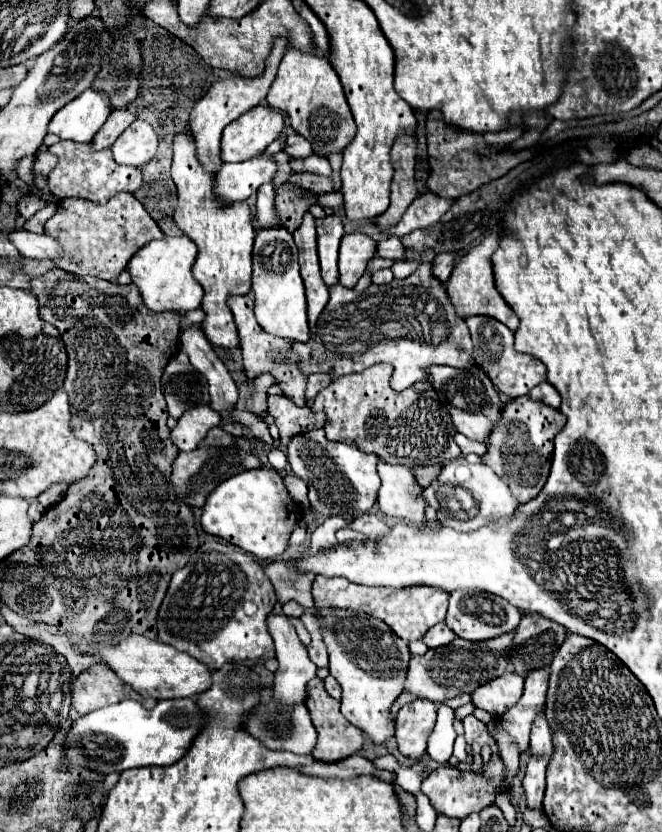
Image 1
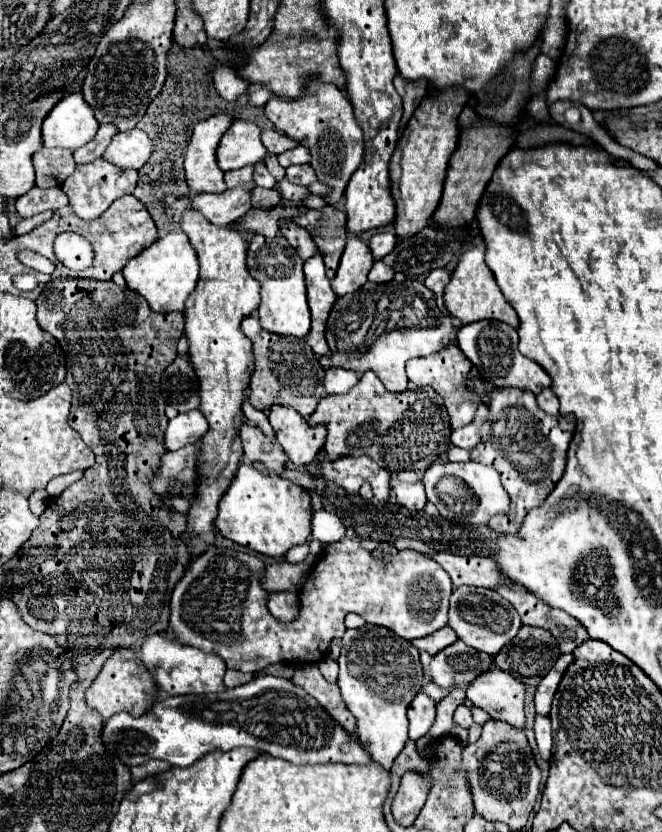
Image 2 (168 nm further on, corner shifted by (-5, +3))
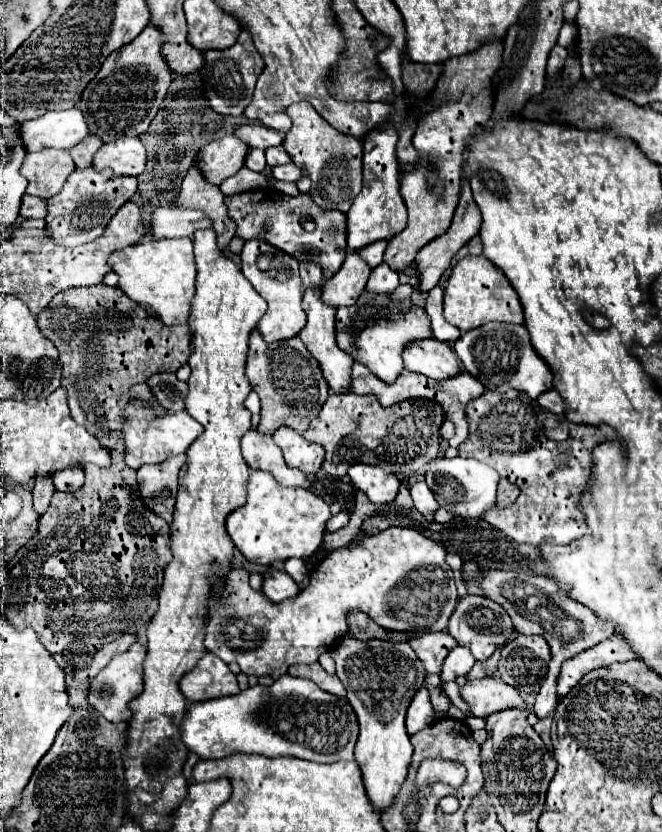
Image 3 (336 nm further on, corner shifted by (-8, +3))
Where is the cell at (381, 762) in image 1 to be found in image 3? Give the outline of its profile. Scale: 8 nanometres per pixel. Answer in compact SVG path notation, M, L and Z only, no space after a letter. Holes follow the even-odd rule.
M282 676L272 686L252 686L236 696L222 696L190 704L182 722L182 740L200 758L226 758L230 754L296 756L312 762L354 760L358 720L346 698L330 696L308 678Z

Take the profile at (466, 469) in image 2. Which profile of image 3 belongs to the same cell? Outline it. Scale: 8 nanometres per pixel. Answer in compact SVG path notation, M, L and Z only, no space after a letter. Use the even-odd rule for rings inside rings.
M440 458L434 462L434 466L426 472L426 484L430 486L430 490L434 492L436 496L436 490L438 490L438 504L458 516L464 516L464 518L480 518L482 512L486 512L488 508L494 506L496 502L496 488L498 488L498 472L494 472L490 466L478 462L478 460L466 460L466 458ZM456 482L456 484L454 484ZM458 486L462 488L462 496L454 496L454 488L458 490ZM444 494L444 496L440 496ZM450 494L450 496L446 496Z

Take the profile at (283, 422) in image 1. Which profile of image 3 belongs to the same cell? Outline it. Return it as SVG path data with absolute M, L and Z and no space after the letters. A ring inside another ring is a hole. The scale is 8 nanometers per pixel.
M280 428L274 432L274 442L282 448L282 456L290 468L298 468L304 474L316 474L324 462L324 448L304 440L292 428Z

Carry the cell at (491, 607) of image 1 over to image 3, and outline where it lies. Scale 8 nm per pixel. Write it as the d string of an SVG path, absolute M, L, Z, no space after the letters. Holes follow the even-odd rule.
M466 596L458 602L454 614L450 616L448 632L456 638L460 646L468 646L478 662L484 662L492 656L492 652L504 644L504 640L514 632L514 626L510 622L510 616L502 606L496 602L482 598L482 596Z

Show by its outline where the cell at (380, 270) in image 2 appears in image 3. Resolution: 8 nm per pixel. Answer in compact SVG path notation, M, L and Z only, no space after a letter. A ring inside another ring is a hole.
M380 264L372 270L366 290L374 292L374 294L386 294L386 292L394 292L398 288L398 274L394 270L390 270L386 264Z

